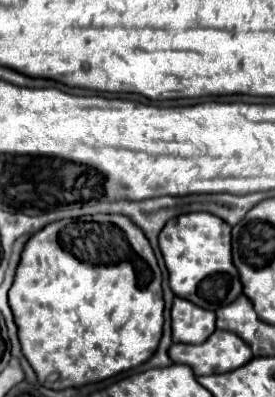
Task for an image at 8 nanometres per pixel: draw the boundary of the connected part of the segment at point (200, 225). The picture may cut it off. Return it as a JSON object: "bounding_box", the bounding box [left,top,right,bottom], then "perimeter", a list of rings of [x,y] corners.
{"bounding_box":[159,212,243,310],"perimeter":[[[189,212],[171,218],[159,234],[159,248],[169,270],[169,286],[177,296],[201,308],[217,310],[243,294],[239,272],[231,256],[231,226],[215,214]]]}

